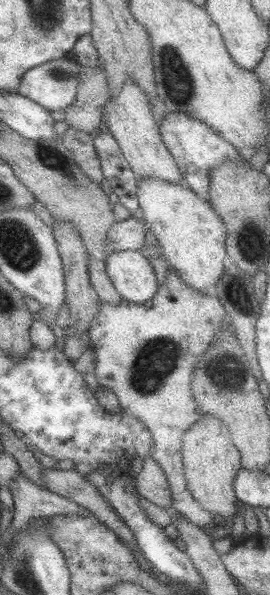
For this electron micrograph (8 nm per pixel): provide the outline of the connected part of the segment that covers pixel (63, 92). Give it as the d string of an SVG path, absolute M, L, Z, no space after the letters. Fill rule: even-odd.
M66 56L27 70L17 94L32 99L50 112L64 110L74 102L79 79L81 65L71 56Z

